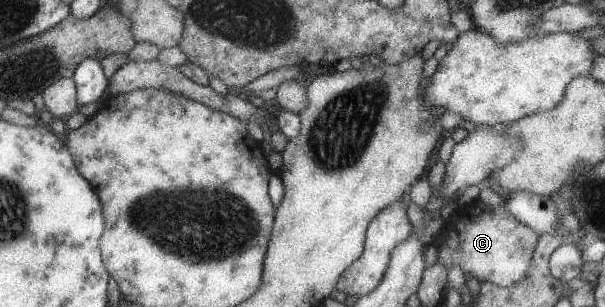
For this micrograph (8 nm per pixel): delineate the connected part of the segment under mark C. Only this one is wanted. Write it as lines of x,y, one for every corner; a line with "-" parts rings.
480,198
471,204
457,204
454,216
447,220
439,238
437,262
447,270
454,265
480,282
512,287
523,280
534,260
540,235
533,227
521,223
503,204
489,206

